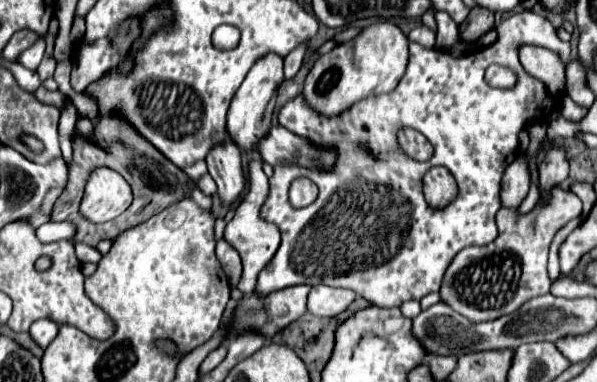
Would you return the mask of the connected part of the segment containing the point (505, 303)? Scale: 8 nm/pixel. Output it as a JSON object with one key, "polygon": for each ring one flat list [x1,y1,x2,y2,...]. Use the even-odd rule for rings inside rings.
{"polygon":[[553,187,549,193,549,201,545,205,535,207,527,215,517,215,517,209,499,209,497,213,497,227,499,235,495,241,483,247,467,247,449,265,443,285,441,285,441,301,445,301,449,307,453,307,457,313,465,315,473,323,491,321,501,315,509,315,517,311,525,301,549,293,551,279,547,273,547,253,549,245,555,237,555,233,569,223,571,219,577,219,581,215,581,199,573,191,563,191,559,187]]}

